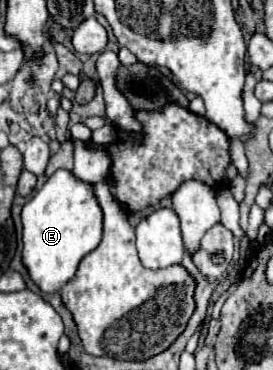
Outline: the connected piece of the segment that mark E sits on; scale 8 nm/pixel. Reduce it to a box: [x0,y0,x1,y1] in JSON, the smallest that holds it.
[21,168,103,292]

